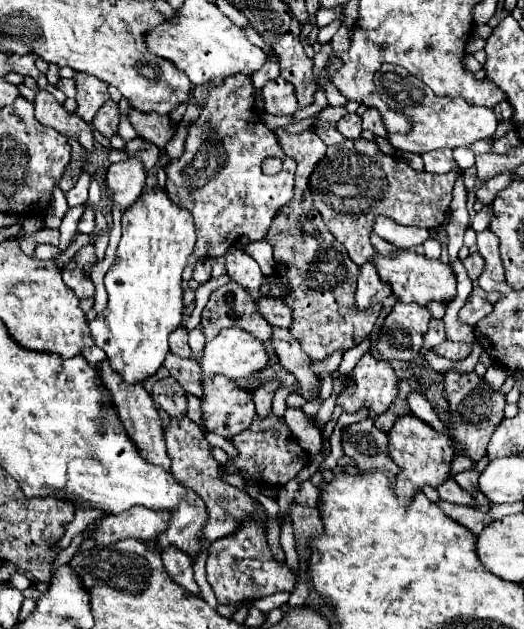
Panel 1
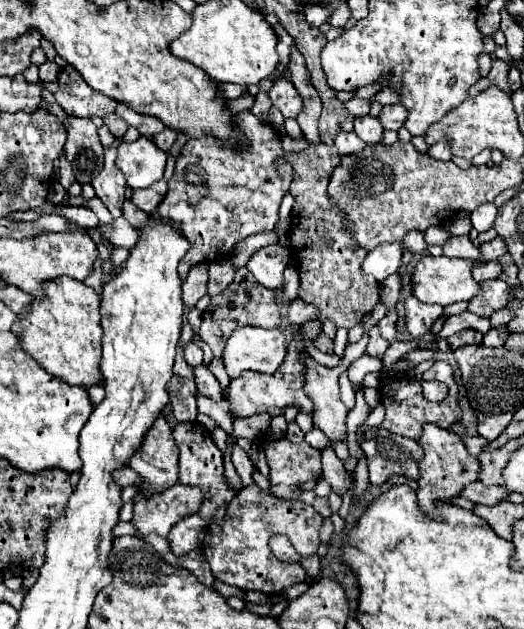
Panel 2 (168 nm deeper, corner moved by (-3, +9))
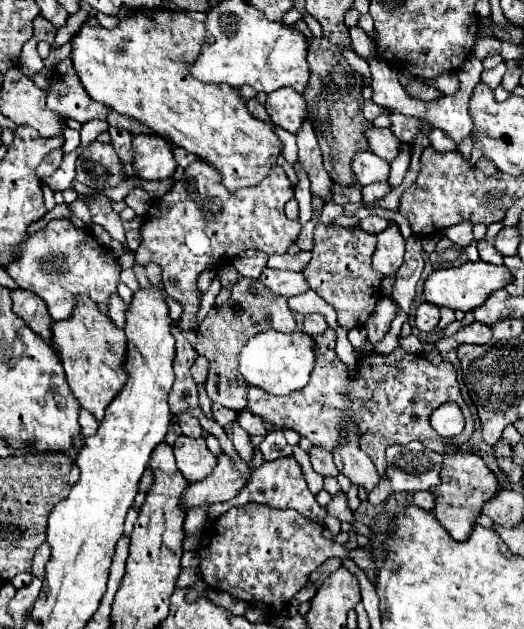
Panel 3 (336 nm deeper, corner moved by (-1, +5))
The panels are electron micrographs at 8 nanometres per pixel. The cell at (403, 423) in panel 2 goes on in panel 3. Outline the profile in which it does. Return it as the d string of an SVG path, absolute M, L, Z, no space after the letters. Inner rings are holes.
M328 328L324 334L314 336L316 340L316 366L310 384L288 396L272 396L260 388L248 390L248 410L260 418L272 422L276 428L292 428L300 436L306 436L314 446L328 452L336 450L346 442L344 430L352 422L358 426L360 448L372 458L378 474L386 478L386 448L392 444L408 444L420 440L426 448L444 454L448 446L462 446L474 434L474 418L468 404L462 398L456 370L450 362L438 366L430 364L424 356L404 352L396 348L390 354L364 354L358 360L358 370L352 372L336 356L336 332ZM444 402L456 402L464 416L466 428L456 438L442 438L430 426L430 414Z

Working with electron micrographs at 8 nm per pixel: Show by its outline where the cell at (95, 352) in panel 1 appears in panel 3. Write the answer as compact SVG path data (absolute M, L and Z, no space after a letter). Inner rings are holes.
M80 410L80 428L82 428L82 436L86 438L98 430L98 422L88 410Z

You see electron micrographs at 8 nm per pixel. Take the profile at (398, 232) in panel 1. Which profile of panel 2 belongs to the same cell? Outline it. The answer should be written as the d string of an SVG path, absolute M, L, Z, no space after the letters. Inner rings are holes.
M430 226L430 230L424 230L424 240L426 240L428 246L432 246L432 244L440 244L442 246L448 238L450 236L446 234L446 230L442 226Z

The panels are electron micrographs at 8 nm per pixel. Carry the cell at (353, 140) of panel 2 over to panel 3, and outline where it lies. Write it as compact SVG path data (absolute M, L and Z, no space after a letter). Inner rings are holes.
M360 152L354 156L352 170L362 186L372 182L386 182L390 176L390 164L372 152Z

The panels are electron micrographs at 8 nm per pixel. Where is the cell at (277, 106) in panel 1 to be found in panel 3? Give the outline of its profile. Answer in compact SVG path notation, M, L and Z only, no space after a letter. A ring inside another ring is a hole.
M292 88L272 92L266 100L266 110L272 122L290 134L296 134L302 122L308 118L304 96L296 94Z

